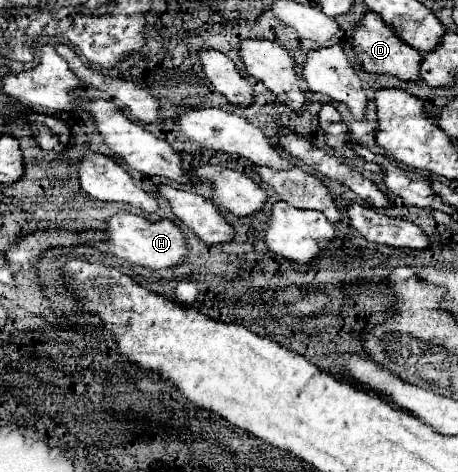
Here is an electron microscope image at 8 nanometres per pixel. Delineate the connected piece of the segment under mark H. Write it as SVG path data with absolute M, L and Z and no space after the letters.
M120 210L110 220L106 220L106 230L104 232L106 232L108 240L94 242L92 246L96 246L98 250L104 250L108 254L114 254L118 258L130 260L132 264L146 266L150 270L162 270L162 268L168 268L168 266L178 266L178 264L188 262L186 260L188 246L186 246L184 234L168 218L152 220L148 216L136 216L136 214L128 212L128 210Z

